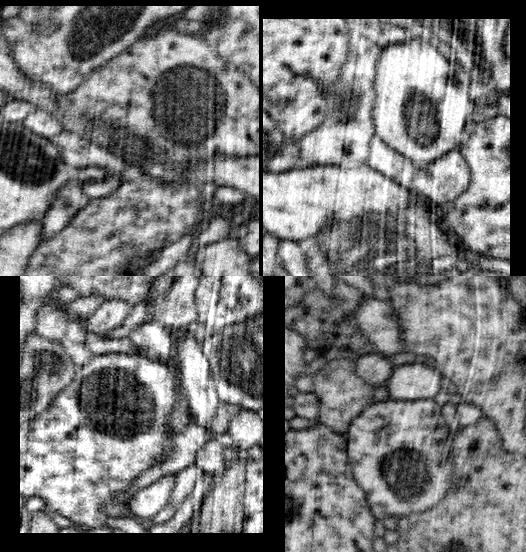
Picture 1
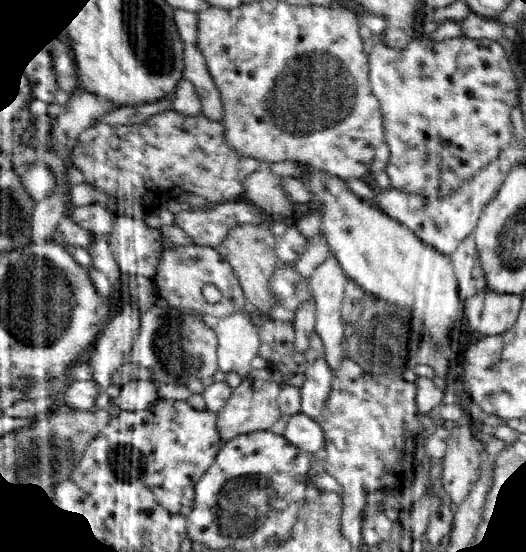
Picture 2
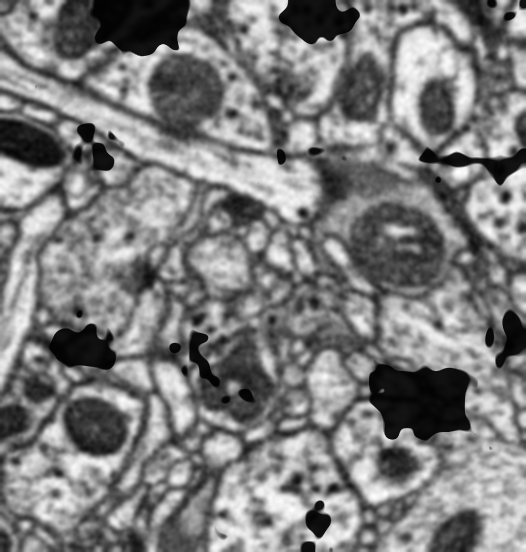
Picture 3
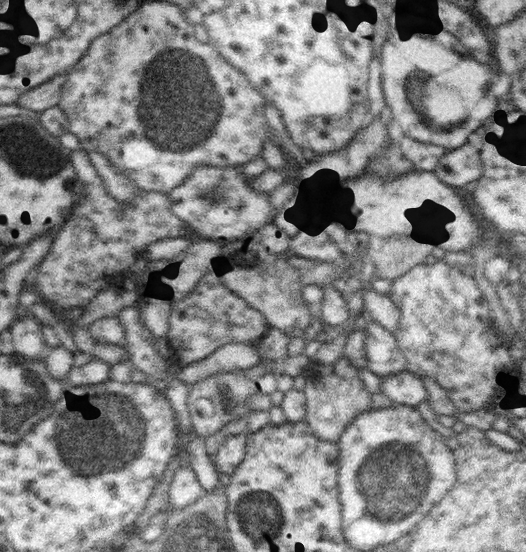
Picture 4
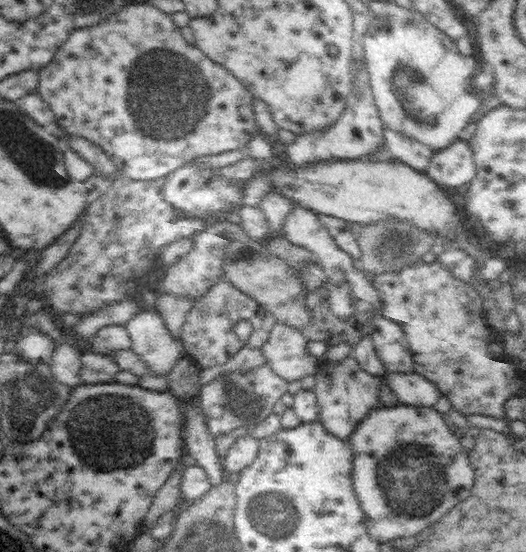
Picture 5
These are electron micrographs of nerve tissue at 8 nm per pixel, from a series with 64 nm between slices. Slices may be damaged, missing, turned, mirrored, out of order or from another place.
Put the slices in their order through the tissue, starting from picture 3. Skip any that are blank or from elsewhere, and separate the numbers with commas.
3, 1, 2, 5, 4

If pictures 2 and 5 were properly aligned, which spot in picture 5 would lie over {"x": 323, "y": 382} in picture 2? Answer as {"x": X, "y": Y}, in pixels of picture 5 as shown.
{"x": 386, "y": 324}

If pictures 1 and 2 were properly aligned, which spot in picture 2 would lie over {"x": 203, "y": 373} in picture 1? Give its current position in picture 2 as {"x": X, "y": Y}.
{"x": 135, "y": 327}

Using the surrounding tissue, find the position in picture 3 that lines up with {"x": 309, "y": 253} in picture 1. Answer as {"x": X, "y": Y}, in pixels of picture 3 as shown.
{"x": 326, "y": 236}

